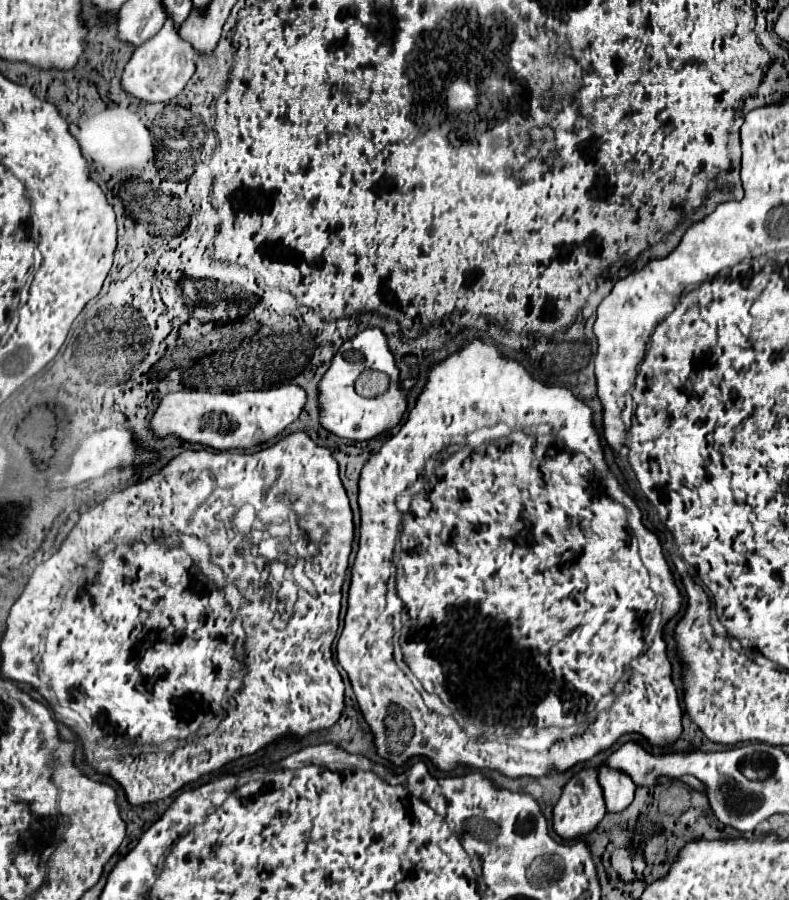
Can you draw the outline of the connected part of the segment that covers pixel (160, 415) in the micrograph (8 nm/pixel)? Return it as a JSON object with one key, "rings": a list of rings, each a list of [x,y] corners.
{"rings":[[[284,384],[268,390],[212,394],[202,390],[182,390],[166,394],[152,414],[148,428],[162,440],[176,436],[184,442],[210,446],[214,450],[254,450],[254,446],[276,440],[276,436],[292,424],[306,402],[304,388]]]}

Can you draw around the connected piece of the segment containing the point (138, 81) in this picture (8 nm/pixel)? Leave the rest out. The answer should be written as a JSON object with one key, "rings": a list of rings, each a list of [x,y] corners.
{"rings":[[[166,20],[162,30],[148,42],[144,42],[140,48],[136,48],[136,52],[132,54],[122,74],[122,88],[128,96],[148,102],[148,104],[172,100],[184,90],[186,82],[194,74],[196,70],[194,56],[196,54],[192,46],[178,36],[178,30],[172,26],[172,20]]]}

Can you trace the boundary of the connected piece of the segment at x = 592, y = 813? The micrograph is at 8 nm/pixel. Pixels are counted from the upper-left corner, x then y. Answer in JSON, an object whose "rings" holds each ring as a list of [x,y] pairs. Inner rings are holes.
{"rings":[[[586,768],[586,770],[580,770],[576,776],[572,776],[572,780],[564,786],[560,800],[554,806],[552,828],[564,840],[578,840],[590,834],[600,824],[604,814],[606,814],[606,806],[602,798],[602,788],[598,784],[598,774],[594,768]]]}

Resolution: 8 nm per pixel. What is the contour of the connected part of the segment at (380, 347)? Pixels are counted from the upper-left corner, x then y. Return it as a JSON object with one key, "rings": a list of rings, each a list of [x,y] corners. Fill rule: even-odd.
{"rings":[[[366,328],[340,346],[330,362],[330,368],[318,382],[318,410],[322,428],[348,440],[370,440],[400,422],[406,410],[406,394],[398,388],[398,368],[380,328]],[[368,368],[380,370],[390,378],[388,390],[376,398],[362,398],[354,392],[354,380]]]}

